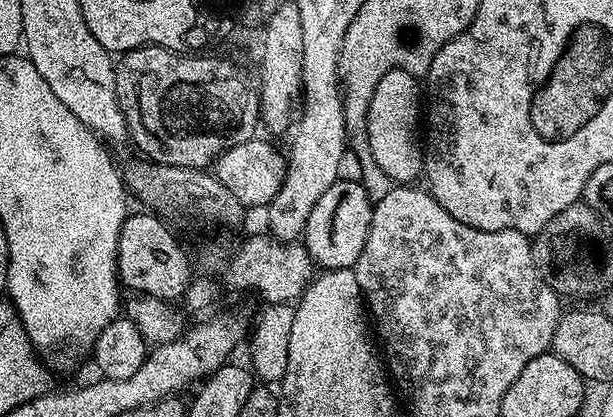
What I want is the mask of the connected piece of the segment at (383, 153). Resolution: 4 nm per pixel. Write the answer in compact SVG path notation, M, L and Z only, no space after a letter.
M388 70L372 94L370 109L366 115L366 129L372 146L372 158L380 170L388 174L391 182L406 186L423 175L424 140L420 135L420 121L424 116L424 88L419 77L404 70Z

